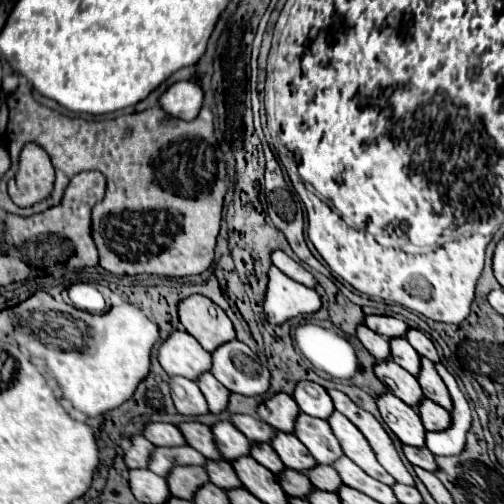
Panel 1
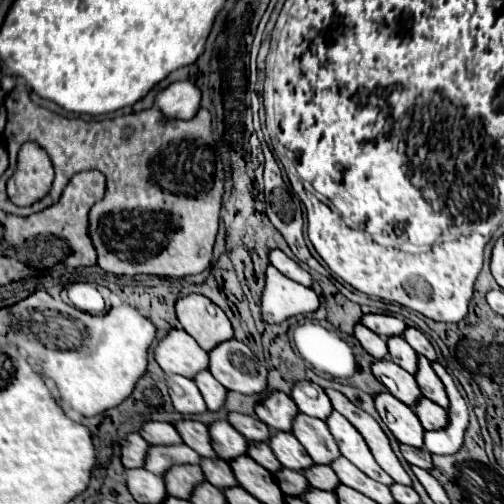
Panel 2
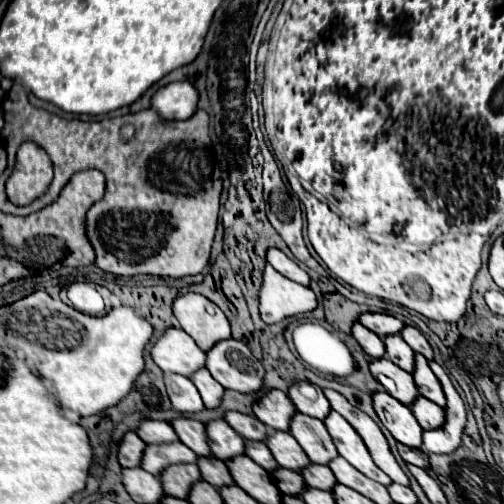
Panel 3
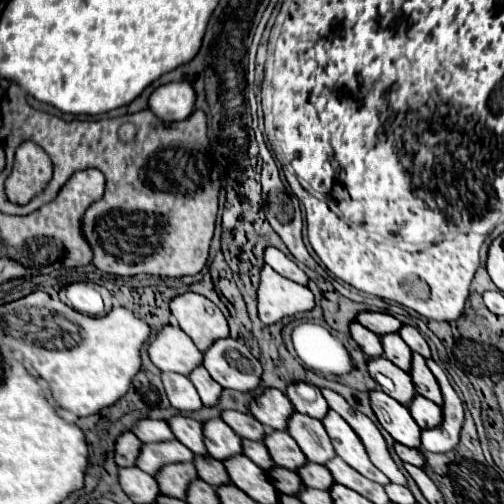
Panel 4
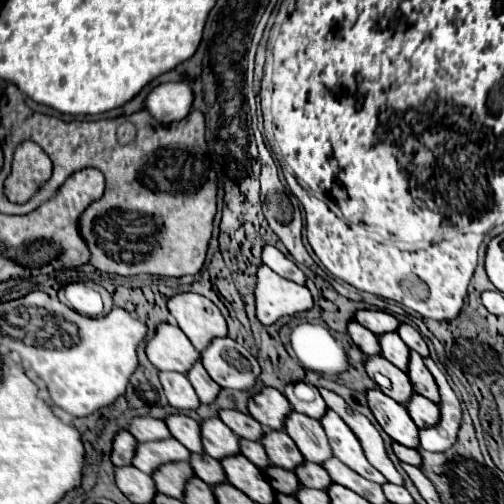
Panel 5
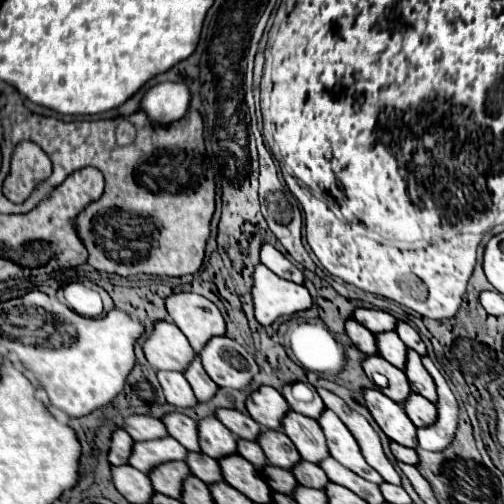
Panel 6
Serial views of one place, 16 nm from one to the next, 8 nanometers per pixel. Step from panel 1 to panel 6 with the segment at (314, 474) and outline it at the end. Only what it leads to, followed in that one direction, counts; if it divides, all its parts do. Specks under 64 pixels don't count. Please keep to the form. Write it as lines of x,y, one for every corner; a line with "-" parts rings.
300,462
300,464
296,464
296,468
290,468
290,472
294,472
294,476
296,476
296,482
300,484
300,486
308,486
308,488
324,488
326,486
326,482
328,482
328,478
326,478
326,474
316,466
316,464
312,464
312,462

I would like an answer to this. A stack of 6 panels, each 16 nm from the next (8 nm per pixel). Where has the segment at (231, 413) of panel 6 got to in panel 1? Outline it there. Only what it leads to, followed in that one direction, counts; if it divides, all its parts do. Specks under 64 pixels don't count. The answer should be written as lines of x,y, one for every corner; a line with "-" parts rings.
230,414
230,422
236,428
240,428
240,432
252,442
270,442
274,434
274,430
268,428
268,424
264,424
260,418
252,418
244,414

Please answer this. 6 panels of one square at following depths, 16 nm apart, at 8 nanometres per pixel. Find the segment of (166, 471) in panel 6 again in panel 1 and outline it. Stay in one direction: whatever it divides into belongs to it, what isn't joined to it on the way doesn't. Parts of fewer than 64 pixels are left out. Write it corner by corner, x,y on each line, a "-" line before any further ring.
176,466
166,476
166,484
172,496
190,500
200,484
206,484
208,476
200,466

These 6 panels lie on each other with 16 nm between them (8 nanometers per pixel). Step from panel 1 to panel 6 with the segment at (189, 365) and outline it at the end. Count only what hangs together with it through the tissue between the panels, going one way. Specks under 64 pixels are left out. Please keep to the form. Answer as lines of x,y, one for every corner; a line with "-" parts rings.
156,320
142,340
146,360
158,370
182,372
196,352
190,348
186,336
166,320

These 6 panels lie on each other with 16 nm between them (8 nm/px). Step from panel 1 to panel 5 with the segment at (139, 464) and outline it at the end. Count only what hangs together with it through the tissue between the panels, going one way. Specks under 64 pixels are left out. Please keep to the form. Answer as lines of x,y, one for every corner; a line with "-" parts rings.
120,430
112,440
112,452
110,452
112,464
114,466
130,466
134,446
136,446
134,436
128,434
126,430

